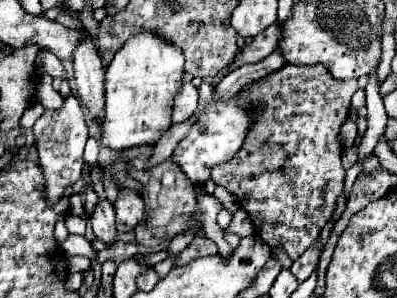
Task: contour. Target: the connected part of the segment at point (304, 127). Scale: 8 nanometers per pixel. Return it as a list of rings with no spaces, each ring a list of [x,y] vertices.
[[[287,65],[287,69],[263,77],[263,81],[255,81],[255,85],[249,85],[249,89],[243,91],[241,103],[259,109],[259,119],[251,127],[237,157],[211,171],[211,179],[229,189],[239,199],[239,205],[251,215],[259,239],[269,247],[283,247],[291,261],[299,259],[315,243],[331,217],[331,209],[335,209],[339,189],[343,189],[345,169],[341,165],[343,145],[339,141],[339,129],[349,117],[355,91],[357,79],[335,81],[323,65]]]

